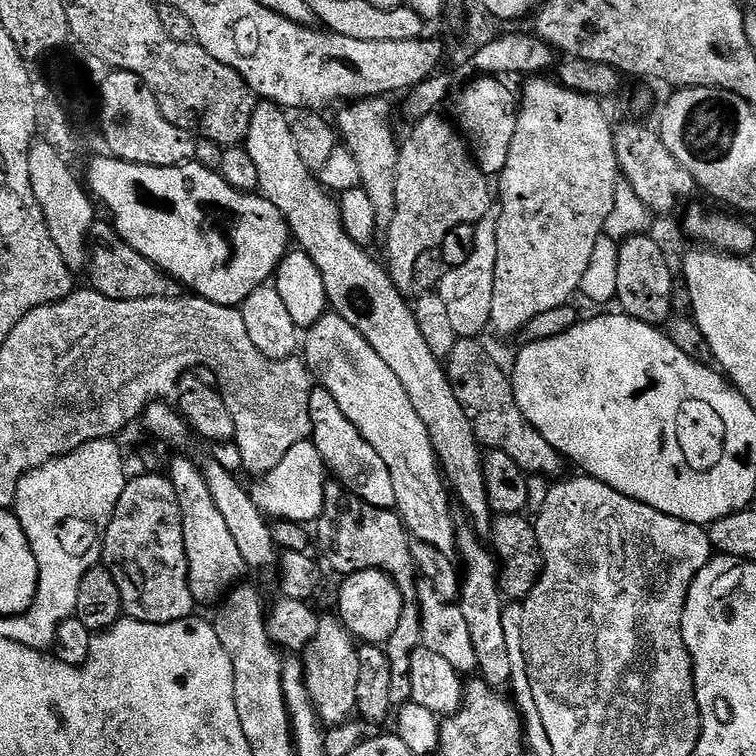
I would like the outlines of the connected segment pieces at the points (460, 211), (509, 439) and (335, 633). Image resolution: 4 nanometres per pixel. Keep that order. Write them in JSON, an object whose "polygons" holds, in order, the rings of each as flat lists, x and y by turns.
{"polygons":[[[436,112,419,119,414,126,406,142,401,143,394,219,384,236,385,265,395,288,405,294,415,289,414,271,419,255,428,249,439,248,455,226,480,223,494,206,491,181,476,164,457,127]],[[476,338,457,339,454,350,446,361,448,380,454,386,454,395,462,410,466,410,466,418,470,418,470,426,477,440,485,449,510,454,518,466,529,474,541,472,544,476,559,477,560,471,566,467,566,461,560,453,538,434,536,427,522,414,516,405,516,395,507,371,496,365,496,360,480,345]],[[336,618,321,619,313,640,303,648,306,690,310,690,310,702,314,702,321,725,343,724,353,715,358,694,358,654,356,650,357,645,353,637,349,636,344,625]]]}

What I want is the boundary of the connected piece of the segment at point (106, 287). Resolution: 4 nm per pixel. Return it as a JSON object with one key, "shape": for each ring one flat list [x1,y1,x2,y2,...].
{"shape":[[93,219,88,232,88,258,86,273,91,291,100,292,106,298,115,300,145,300,146,298,177,299,182,285,173,276,163,272,150,258,142,258,134,246,130,246,116,233,115,227,107,219]]}

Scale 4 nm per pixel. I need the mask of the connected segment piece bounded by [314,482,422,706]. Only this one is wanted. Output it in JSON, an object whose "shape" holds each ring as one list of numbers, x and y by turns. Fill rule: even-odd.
{"shape":[[328,482,324,485,324,505,319,518,314,521,316,540,320,543,320,552,324,560,340,572,341,577,353,576,367,568,377,568,378,571,390,576,398,586,404,601,402,614,398,617,398,626,394,634,390,634,386,651,390,658,390,698,393,705,407,704,413,699,410,690,410,658,414,650,421,647,420,603,416,586,418,573,412,557,413,541,400,513,390,508,370,506,370,502,362,502,350,489,339,482]]}

